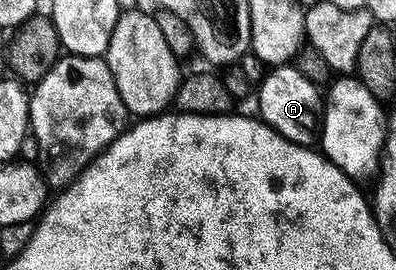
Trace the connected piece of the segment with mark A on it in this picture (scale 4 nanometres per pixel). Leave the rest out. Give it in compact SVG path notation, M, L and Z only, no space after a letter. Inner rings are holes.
M294 64L273 67L257 87L256 98L257 94L261 121L277 134L301 146L313 147L319 141L324 98L319 87L302 76Z

